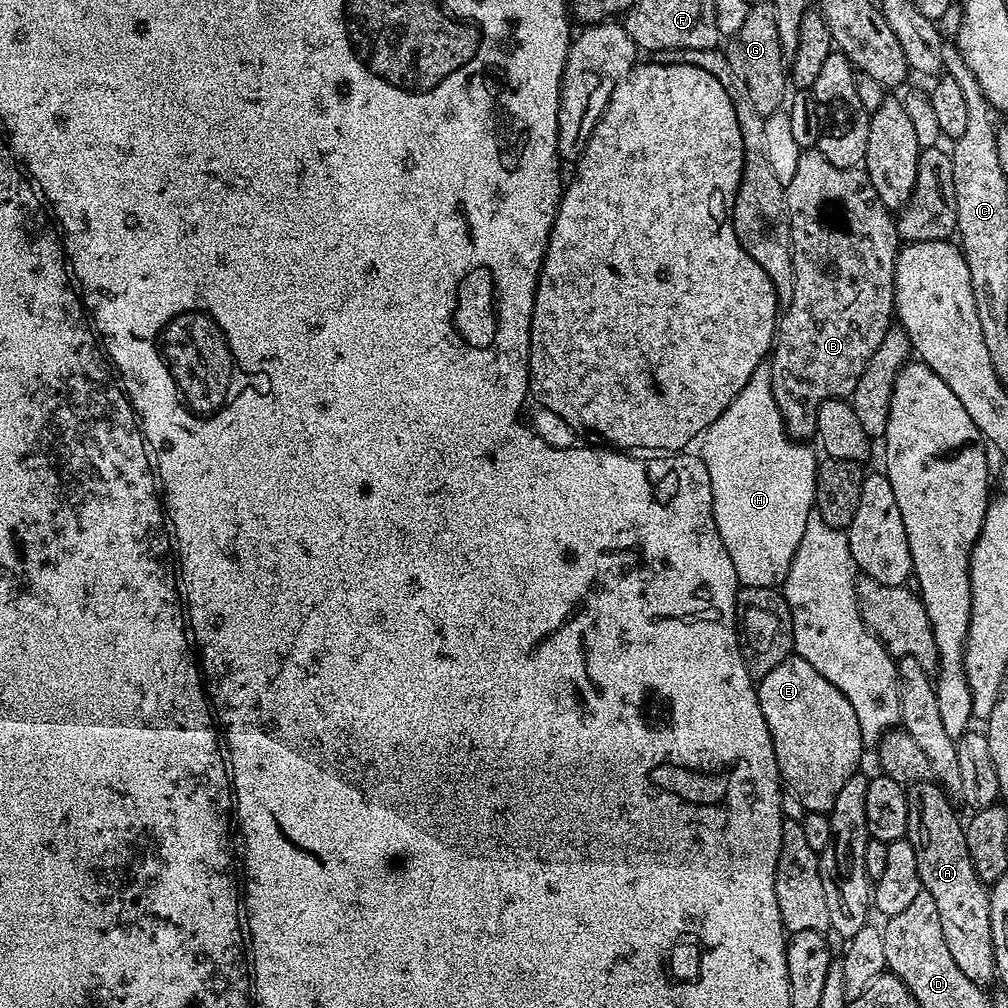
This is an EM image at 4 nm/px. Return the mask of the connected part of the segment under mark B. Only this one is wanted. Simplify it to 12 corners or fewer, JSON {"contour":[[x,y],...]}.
{"contour":[[800,153],[794,294],[770,353],[793,441],[893,327],[893,213]]}

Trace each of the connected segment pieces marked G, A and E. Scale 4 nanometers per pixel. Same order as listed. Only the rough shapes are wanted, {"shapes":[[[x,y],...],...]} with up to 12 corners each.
{"shapes":[[[753,3],[727,37],[739,103],[785,103],[786,58],[772,3]],[[932,780],[908,793],[907,840],[954,962],[997,979],[990,891]],[[795,654],[759,680],[780,778],[831,813],[866,751],[854,706]]]}

